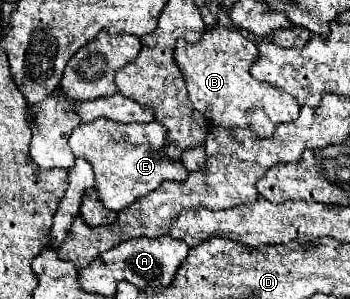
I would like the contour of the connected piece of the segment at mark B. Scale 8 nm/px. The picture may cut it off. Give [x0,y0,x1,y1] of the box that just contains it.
[174,28,300,136]

